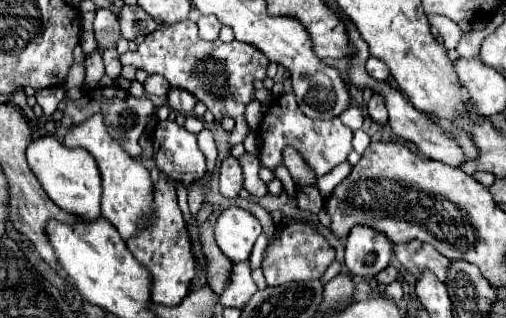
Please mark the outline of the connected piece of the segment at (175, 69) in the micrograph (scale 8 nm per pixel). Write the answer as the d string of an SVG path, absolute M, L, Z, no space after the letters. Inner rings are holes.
M193 20L175 24L175 28L157 28L139 44L137 50L121 54L121 64L131 64L147 74L161 74L171 86L191 92L209 112L223 112L223 118L233 118L237 126L231 132L231 146L243 142L251 132L251 126L245 120L245 108L253 100L253 80L265 80L269 68L267 56L247 42L203 42L197 36L197 24Z

